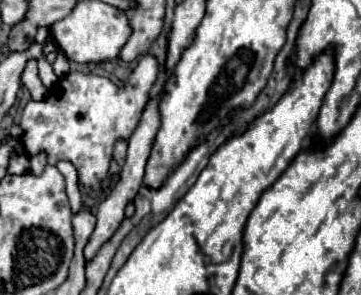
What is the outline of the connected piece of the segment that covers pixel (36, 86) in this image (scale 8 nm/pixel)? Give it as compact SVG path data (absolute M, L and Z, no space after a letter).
M36 59L28 61L28 65L24 67L24 73L22 73L20 81L22 81L22 85L26 85L26 87L30 89L32 97L46 97L48 89L46 89L44 85L42 85L42 81L40 81L40 77L38 77L38 69L36 69Z

